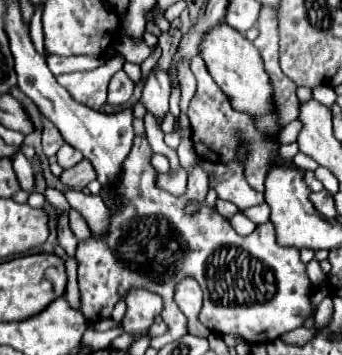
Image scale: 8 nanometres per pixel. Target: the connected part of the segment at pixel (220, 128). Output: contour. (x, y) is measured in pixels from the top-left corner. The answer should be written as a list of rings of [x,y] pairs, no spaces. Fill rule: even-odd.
[[[195,56],[191,60],[191,72],[197,78],[197,90],[189,104],[187,116],[189,116],[191,128],[193,128],[193,144],[195,144],[197,156],[207,162],[235,162],[235,160],[239,160],[237,150],[243,146],[247,152],[247,156],[243,160],[245,178],[251,184],[251,188],[263,192],[263,180],[271,168],[271,154],[277,150],[277,144],[271,142],[269,138],[265,138],[255,128],[255,124],[251,122],[251,118],[247,114],[235,112],[231,108],[229,98],[213,82],[211,74],[207,74],[207,66],[203,66],[203,58]]]

